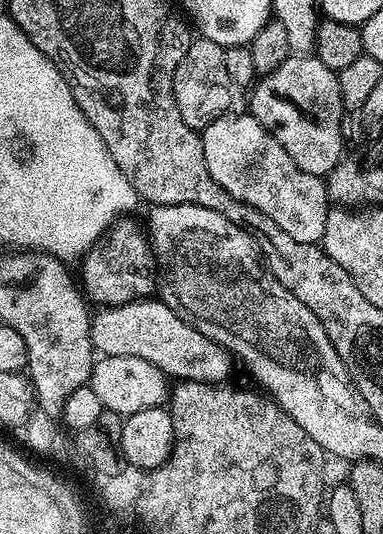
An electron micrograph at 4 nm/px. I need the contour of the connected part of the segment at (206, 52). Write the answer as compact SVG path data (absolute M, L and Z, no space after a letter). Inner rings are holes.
M192 39L189 50L185 50L185 58L181 58L173 74L173 98L177 102L177 110L181 110L185 126L202 130L223 116L244 111L244 89L239 88L233 78L229 78L223 49L223 45L212 40Z

